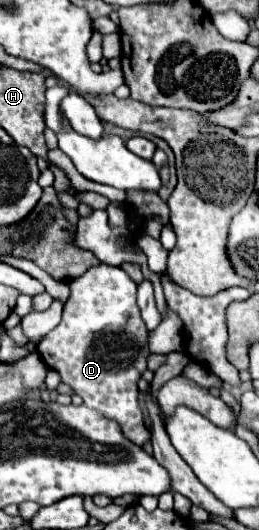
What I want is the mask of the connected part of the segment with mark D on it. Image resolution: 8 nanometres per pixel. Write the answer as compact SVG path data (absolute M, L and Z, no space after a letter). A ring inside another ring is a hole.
M94 266L70 282L70 300L62 322L36 346L48 368L56 370L64 384L78 394L88 408L102 412L120 424L124 436L142 446L150 440L138 404L138 378L146 370L148 330L136 304L136 284L114 266Z

